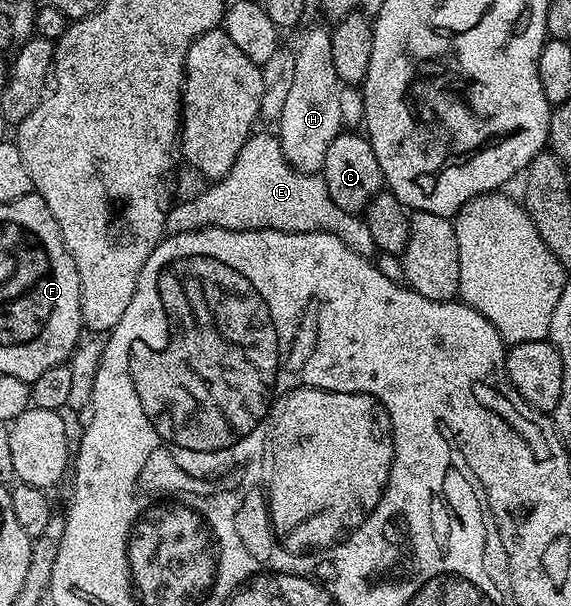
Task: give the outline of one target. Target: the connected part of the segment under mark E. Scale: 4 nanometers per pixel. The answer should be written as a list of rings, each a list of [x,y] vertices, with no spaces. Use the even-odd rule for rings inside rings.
[[[259,131],[250,134],[235,165],[231,165],[224,178],[206,186],[209,188],[202,195],[185,199],[182,203],[174,202],[170,206],[165,218],[166,232],[179,235],[204,227],[287,233],[326,231],[339,237],[347,249],[355,249],[366,257],[372,256],[377,246],[364,218],[347,209],[339,209],[339,205],[331,201],[331,193],[327,193],[327,185],[320,174],[292,167],[283,153],[280,138],[276,134],[268,135],[265,131]]]

